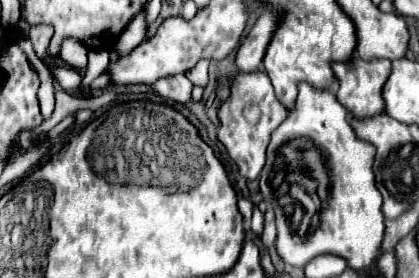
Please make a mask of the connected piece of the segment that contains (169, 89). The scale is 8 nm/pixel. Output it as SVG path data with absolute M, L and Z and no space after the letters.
M174 75L174 77L162 77L154 83L154 91L170 101L176 103L190 102L190 93L192 93L192 83L186 75Z

